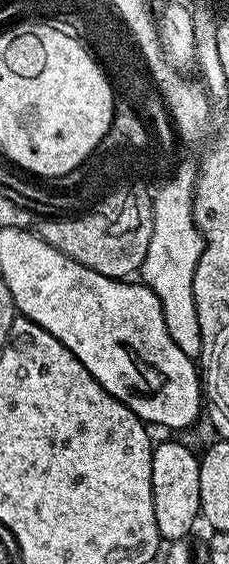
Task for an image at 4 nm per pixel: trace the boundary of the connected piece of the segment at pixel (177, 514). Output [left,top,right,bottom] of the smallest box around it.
[151,442,201,544]

